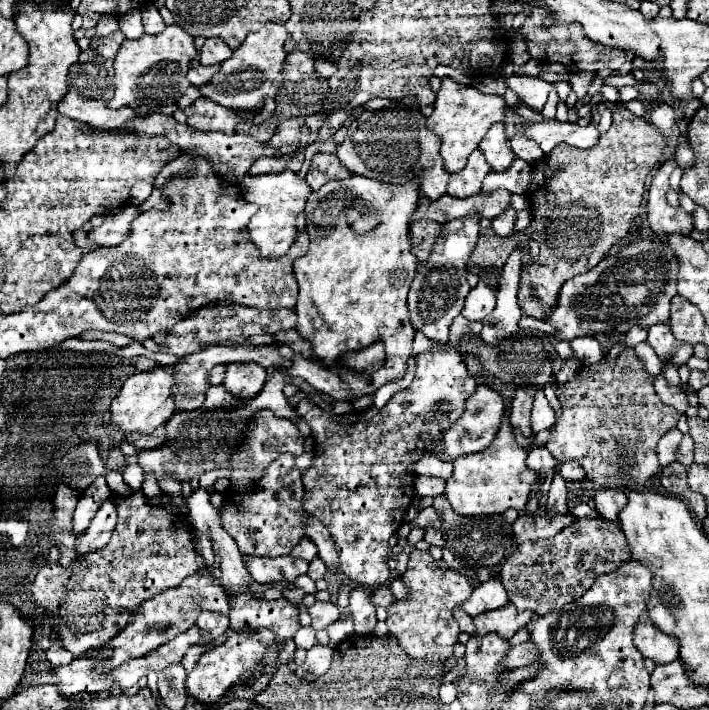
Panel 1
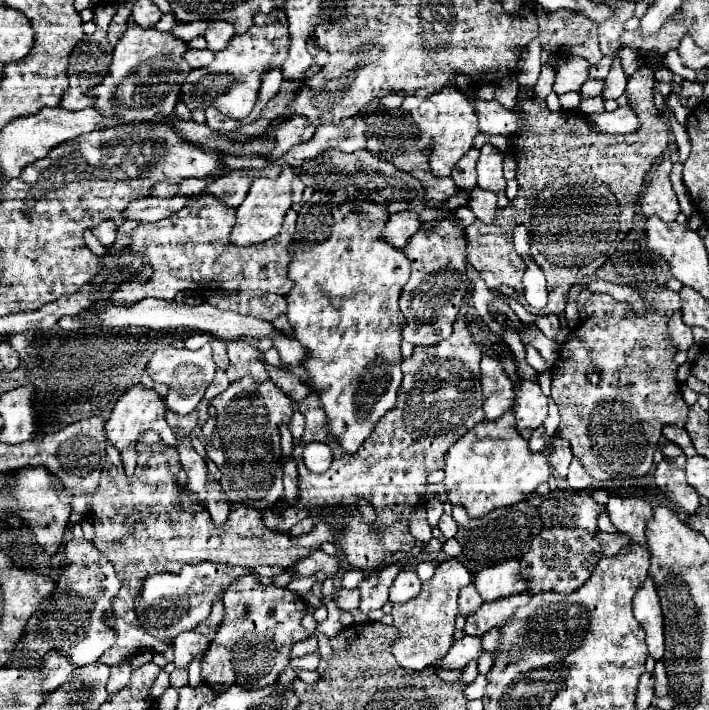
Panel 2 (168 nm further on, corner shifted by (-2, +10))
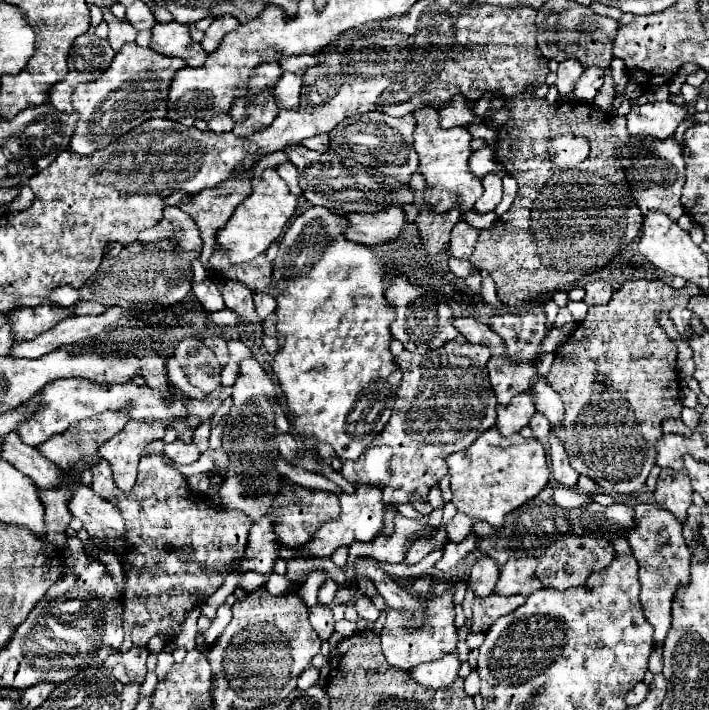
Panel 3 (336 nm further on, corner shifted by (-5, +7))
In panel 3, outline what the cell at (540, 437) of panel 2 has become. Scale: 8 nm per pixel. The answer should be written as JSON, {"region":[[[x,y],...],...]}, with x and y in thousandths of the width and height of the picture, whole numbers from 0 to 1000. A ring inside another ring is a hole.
{"region":[[[756,577],[756,583],[748,589],[748,597],[745,597],[748,603],[750,603],[750,611],[753,611],[753,617],[759,617],[759,620],[767,620],[770,614],[773,614],[773,608],[776,608],[776,594],[770,592],[770,586],[764,586],[764,580],[759,580]]]}

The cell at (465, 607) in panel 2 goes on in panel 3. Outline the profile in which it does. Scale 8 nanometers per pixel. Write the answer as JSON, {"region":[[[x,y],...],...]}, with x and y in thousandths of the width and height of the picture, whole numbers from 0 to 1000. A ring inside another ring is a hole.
{"region":[[[683,783],[666,797],[660,823],[666,825],[666,831],[674,842],[691,839],[697,834],[697,823],[702,820],[702,811],[705,811],[705,797],[694,786]]]}

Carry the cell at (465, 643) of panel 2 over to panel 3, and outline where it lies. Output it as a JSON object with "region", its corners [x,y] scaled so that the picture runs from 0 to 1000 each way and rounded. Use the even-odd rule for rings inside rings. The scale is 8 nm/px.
{"region":[[[640,918],[640,921],[626,924],[623,930],[604,932],[604,935],[592,935],[590,941],[581,941],[581,944],[578,944],[578,952],[581,952],[590,963],[595,963],[595,966],[618,972],[618,969],[635,966],[635,963],[643,958],[643,946],[646,946],[649,935],[652,935],[652,932],[646,930],[646,924],[643,924],[643,918]]]}

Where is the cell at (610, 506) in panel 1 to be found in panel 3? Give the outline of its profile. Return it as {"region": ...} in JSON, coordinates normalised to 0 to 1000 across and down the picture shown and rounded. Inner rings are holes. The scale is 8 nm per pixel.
{"region":[[[897,710],[897,744],[886,752],[891,780],[903,797],[903,848],[908,868],[922,882],[922,904],[934,910],[945,887],[948,873],[948,845],[956,828],[973,820],[973,775],[962,755],[962,738],[939,718],[922,710]]]}

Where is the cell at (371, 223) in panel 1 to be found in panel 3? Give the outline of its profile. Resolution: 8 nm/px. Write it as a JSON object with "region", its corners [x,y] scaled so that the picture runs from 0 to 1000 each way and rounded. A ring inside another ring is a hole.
{"region":[[[440,290],[434,293],[429,301],[423,301],[412,318],[403,324],[398,341],[395,341],[395,352],[392,361],[386,366],[386,400],[401,408],[398,414],[389,414],[389,476],[392,476],[392,496],[384,504],[384,524],[398,546],[401,563],[406,569],[406,580],[412,583],[412,603],[420,614],[432,617],[432,631],[440,634],[446,631],[446,623],[460,623],[471,631],[474,642],[480,648],[505,648],[508,639],[525,625],[528,614],[533,614],[533,608],[539,608],[539,603],[544,600],[553,575],[556,575],[556,561],[559,561],[559,544],[564,541],[564,521],[556,513],[556,501],[547,493],[550,485],[550,456],[556,451],[556,434],[547,431],[544,420],[542,420],[542,375],[539,369],[530,363],[530,358],[513,346],[513,344],[502,344],[485,335],[485,321],[488,321],[488,310],[460,293],[451,290]]]}

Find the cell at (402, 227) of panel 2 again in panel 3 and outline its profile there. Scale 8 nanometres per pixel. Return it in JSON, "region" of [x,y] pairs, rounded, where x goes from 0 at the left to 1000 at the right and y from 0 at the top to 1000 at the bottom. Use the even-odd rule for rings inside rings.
{"region":[[[550,290],[536,299],[513,301],[513,299],[494,299],[482,301],[491,310],[491,321],[485,324],[488,338],[508,341],[508,344],[539,344],[564,332],[570,321],[570,296]]]}

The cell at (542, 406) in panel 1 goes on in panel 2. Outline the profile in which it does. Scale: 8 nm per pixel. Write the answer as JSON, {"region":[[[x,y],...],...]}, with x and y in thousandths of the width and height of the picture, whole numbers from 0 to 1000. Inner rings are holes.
{"region":[[[735,537],[724,576],[729,585],[729,604],[757,604],[772,590],[774,559],[766,556],[760,539]]]}

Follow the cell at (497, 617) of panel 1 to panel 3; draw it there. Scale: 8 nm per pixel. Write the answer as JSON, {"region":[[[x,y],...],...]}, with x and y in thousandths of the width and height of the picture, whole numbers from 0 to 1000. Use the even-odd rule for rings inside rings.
{"region":[[[685,839],[685,842],[669,842],[666,851],[666,890],[685,890],[705,868],[725,862],[731,854],[742,848],[739,839]]]}

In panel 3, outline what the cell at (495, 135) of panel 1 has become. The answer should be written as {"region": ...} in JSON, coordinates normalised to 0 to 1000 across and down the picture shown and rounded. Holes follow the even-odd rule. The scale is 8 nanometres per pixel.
{"region":[[[688,245],[680,251],[680,259],[683,259],[683,273],[677,276],[677,282],[669,287],[669,296],[674,301],[685,301],[685,299],[694,299],[702,285],[708,282],[708,251],[700,248],[700,245]]]}

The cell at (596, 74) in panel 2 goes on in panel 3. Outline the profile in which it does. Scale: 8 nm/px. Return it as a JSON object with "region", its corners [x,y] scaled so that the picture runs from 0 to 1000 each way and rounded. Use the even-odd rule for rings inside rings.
{"region":[[[829,96],[821,101],[821,110],[815,110],[815,118],[810,121],[807,135],[812,141],[824,141],[824,144],[835,144],[843,132],[843,127],[849,124],[852,113],[843,113],[852,107],[852,99],[843,96]]]}

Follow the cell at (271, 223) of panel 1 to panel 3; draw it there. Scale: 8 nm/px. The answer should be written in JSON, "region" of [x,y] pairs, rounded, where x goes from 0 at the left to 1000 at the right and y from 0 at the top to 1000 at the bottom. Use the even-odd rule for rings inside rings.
{"region":[[[378,237],[370,242],[367,251],[355,254],[355,273],[341,287],[336,287],[336,293],[330,296],[330,304],[324,304],[319,321],[307,324],[305,346],[322,355],[327,372],[353,369],[364,358],[375,355],[378,346],[398,332],[417,290],[420,290],[420,282],[417,282],[417,276],[409,273],[403,256],[389,245],[386,237]]]}

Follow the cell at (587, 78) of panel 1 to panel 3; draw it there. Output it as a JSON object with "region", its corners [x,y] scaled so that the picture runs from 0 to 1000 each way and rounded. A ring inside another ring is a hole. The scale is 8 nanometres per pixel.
{"region":[[[795,85],[795,87],[787,90],[784,124],[787,124],[790,135],[807,130],[807,118],[818,110],[821,101],[824,101],[824,96],[821,96],[821,90],[815,85]]]}

